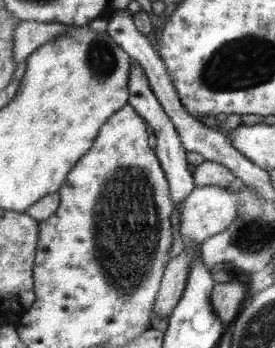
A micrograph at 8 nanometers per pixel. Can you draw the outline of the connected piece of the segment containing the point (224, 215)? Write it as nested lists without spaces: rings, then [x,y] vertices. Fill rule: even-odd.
[[[195,188],[181,207],[180,234],[184,242],[203,240],[221,233],[237,217],[237,198],[226,188]]]

